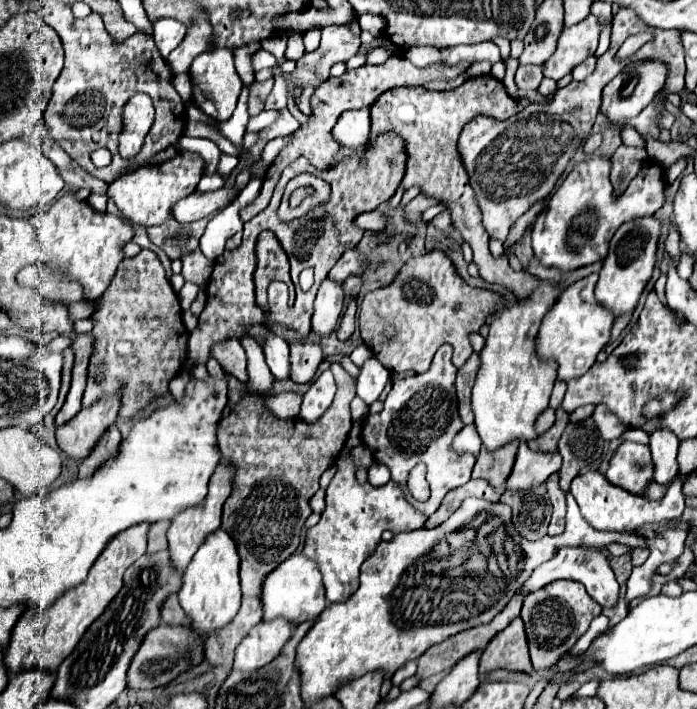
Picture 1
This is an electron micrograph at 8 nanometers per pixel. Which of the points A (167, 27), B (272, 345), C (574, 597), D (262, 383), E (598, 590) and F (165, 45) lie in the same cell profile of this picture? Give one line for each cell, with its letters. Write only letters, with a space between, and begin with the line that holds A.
A F
B
C
D
E

